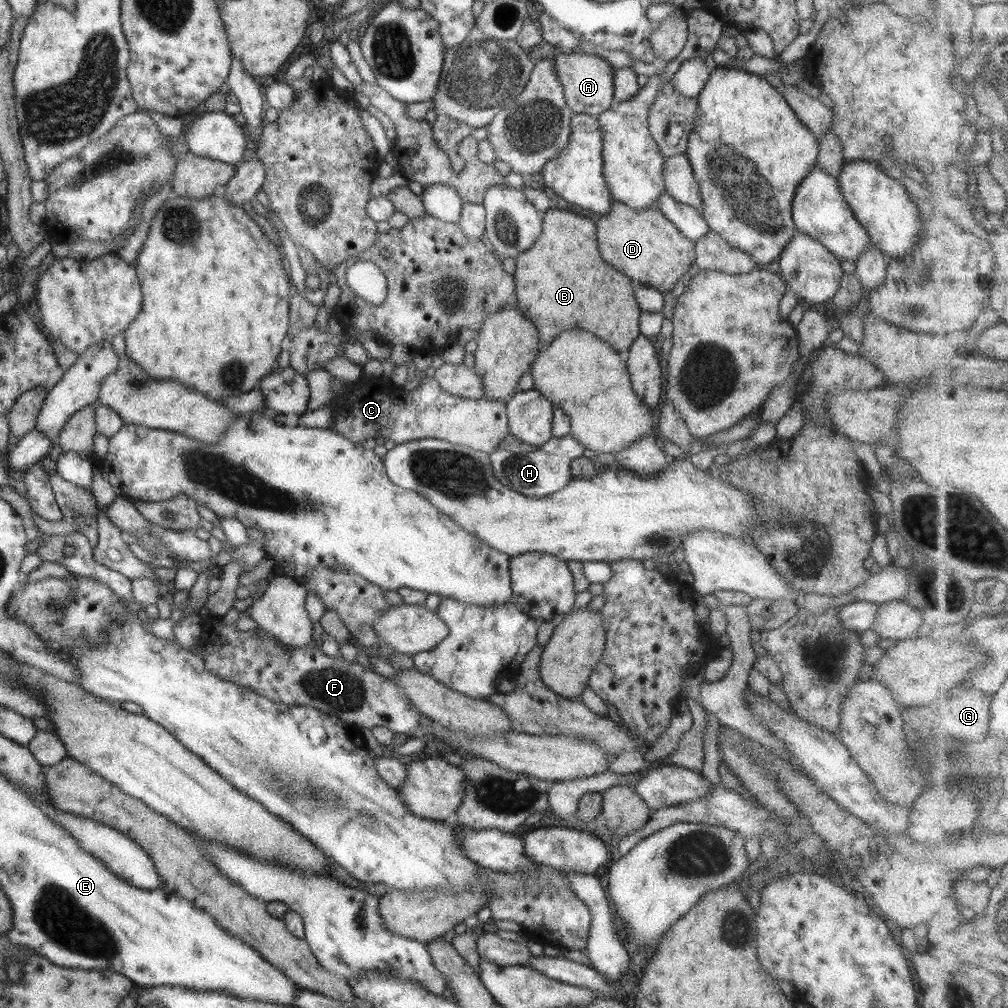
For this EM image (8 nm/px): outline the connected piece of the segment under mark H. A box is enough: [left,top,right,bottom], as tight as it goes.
[488,434,583,498]

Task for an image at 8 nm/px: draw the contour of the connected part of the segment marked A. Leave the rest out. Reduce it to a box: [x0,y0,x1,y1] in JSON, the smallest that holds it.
[553,52,614,117]

